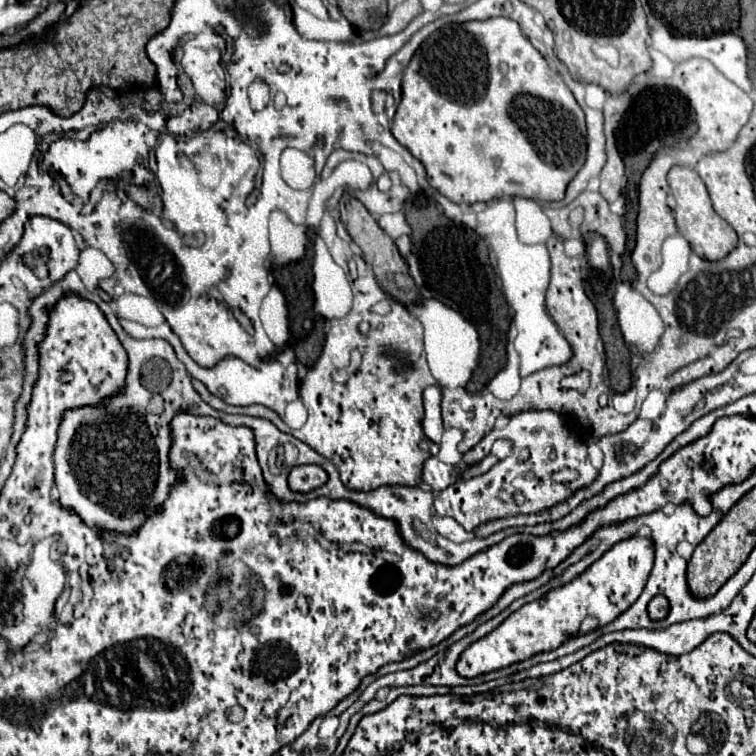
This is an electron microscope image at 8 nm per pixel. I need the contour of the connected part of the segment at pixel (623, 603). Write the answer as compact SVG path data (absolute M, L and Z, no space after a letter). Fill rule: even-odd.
M628 537L608 549L582 575L548 591L544 597L522 605L508 619L504 619L492 633L470 643L456 661L456 671L462 677L478 677L482 673L504 669L512 663L524 661L536 653L552 651L566 639L578 633L584 617L596 617L600 625L608 625L624 613L642 593L648 573L654 565L654 545L648 537Z

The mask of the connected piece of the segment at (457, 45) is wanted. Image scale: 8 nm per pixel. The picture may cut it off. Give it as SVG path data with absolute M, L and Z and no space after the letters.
M492 17L488 21L466 21L454 23L432 33L414 53L412 61L404 69L402 77L402 99L392 119L392 135L404 145L426 169L428 183L448 197L452 203L476 203L476 201L492 201L502 197L528 197L534 201L562 201L566 185L580 171L586 157L586 123L584 111L576 103L572 91L566 87L558 71L552 71L540 51L522 35L516 21L508 17Z

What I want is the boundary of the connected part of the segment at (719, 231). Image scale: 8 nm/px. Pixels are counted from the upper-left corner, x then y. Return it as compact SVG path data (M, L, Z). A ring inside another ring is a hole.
M674 165L668 171L668 185L670 185L670 191L672 191L674 199L676 199L676 209L674 209L674 213L676 213L676 227L682 233L682 237L690 243L692 251L696 255L700 255L702 259L708 259L708 261L718 261L718 259L726 257L736 247L738 235L714 211L714 207L710 203L710 197L708 197L708 191L706 191L706 185L700 179L700 175L692 167Z

